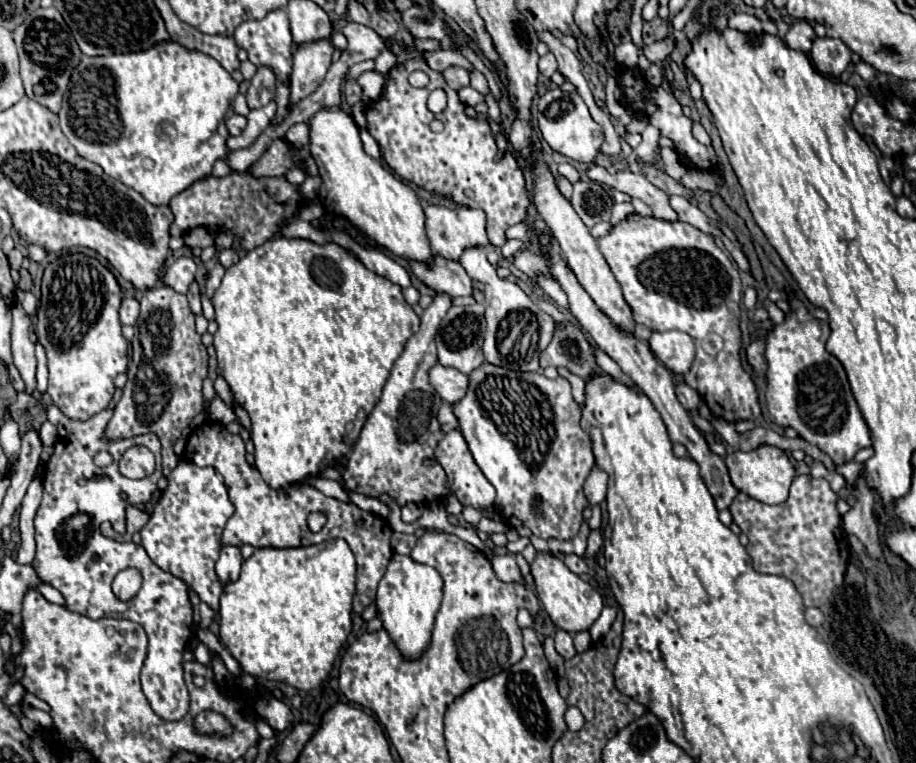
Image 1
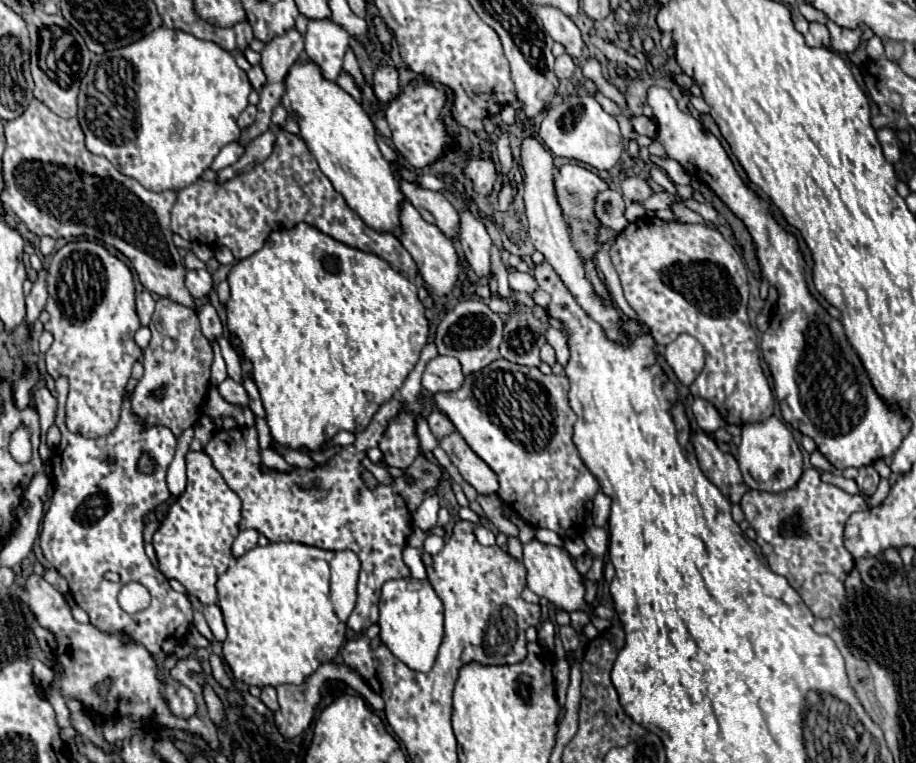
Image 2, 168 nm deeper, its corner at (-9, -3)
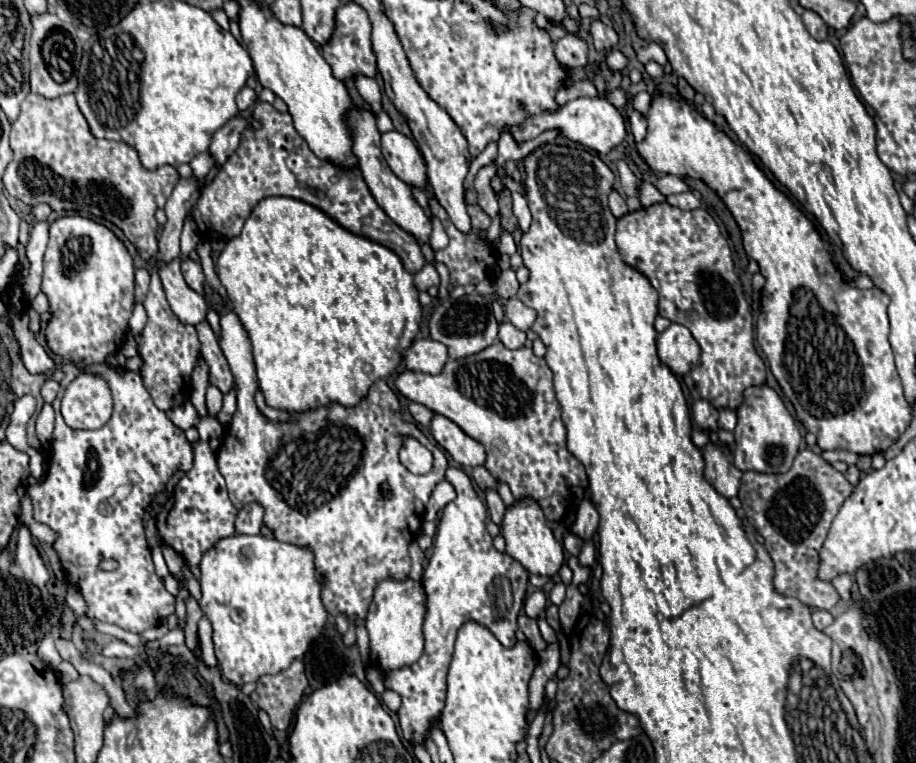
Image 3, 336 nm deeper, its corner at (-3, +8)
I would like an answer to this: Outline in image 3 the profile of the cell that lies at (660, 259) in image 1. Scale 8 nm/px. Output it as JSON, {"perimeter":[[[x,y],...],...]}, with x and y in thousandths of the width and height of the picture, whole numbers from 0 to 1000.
{"perimeter":[[[721,265],[710,273],[686,278],[675,288],[672,322],[679,336],[679,343],[703,359],[718,383],[718,412],[723,417],[729,417],[731,422],[749,427],[764,451],[764,477],[751,490],[755,501],[749,501],[755,522],[775,524],[775,529],[779,529],[782,535],[808,535],[814,509],[836,503],[836,480],[823,456],[821,412],[812,391],[810,372],[801,356],[799,328],[793,312],[786,307],[786,299],[779,291],[779,286],[766,273],[749,278],[727,265]]]}

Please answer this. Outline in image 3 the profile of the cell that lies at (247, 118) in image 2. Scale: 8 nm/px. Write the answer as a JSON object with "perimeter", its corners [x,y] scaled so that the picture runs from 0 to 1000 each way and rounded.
{"perimeter":[[[266,113],[266,115],[262,118],[262,123],[258,126],[258,136],[260,136],[260,144],[262,144],[262,147],[273,144],[273,142],[277,139],[277,134],[279,134],[279,121],[277,121],[275,115],[271,115],[271,113]]]}

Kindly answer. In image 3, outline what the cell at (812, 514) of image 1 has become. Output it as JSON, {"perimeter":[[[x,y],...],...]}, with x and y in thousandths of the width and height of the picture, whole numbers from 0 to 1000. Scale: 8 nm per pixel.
{"perimeter":[[[886,590],[871,592],[858,621],[812,619],[806,653],[814,679],[834,705],[834,718],[845,734],[845,771],[852,779],[871,784],[884,797],[906,799],[915,792],[917,781],[913,771],[902,760],[893,760],[893,734],[904,692],[930,642],[932,637],[921,626],[921,621],[910,616]]]}

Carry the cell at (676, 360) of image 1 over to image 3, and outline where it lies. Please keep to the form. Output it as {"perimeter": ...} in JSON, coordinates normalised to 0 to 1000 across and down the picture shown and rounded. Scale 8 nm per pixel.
{"perimeter":[[[731,425],[718,440],[718,467],[736,488],[753,488],[764,472],[764,453],[745,425]]]}

